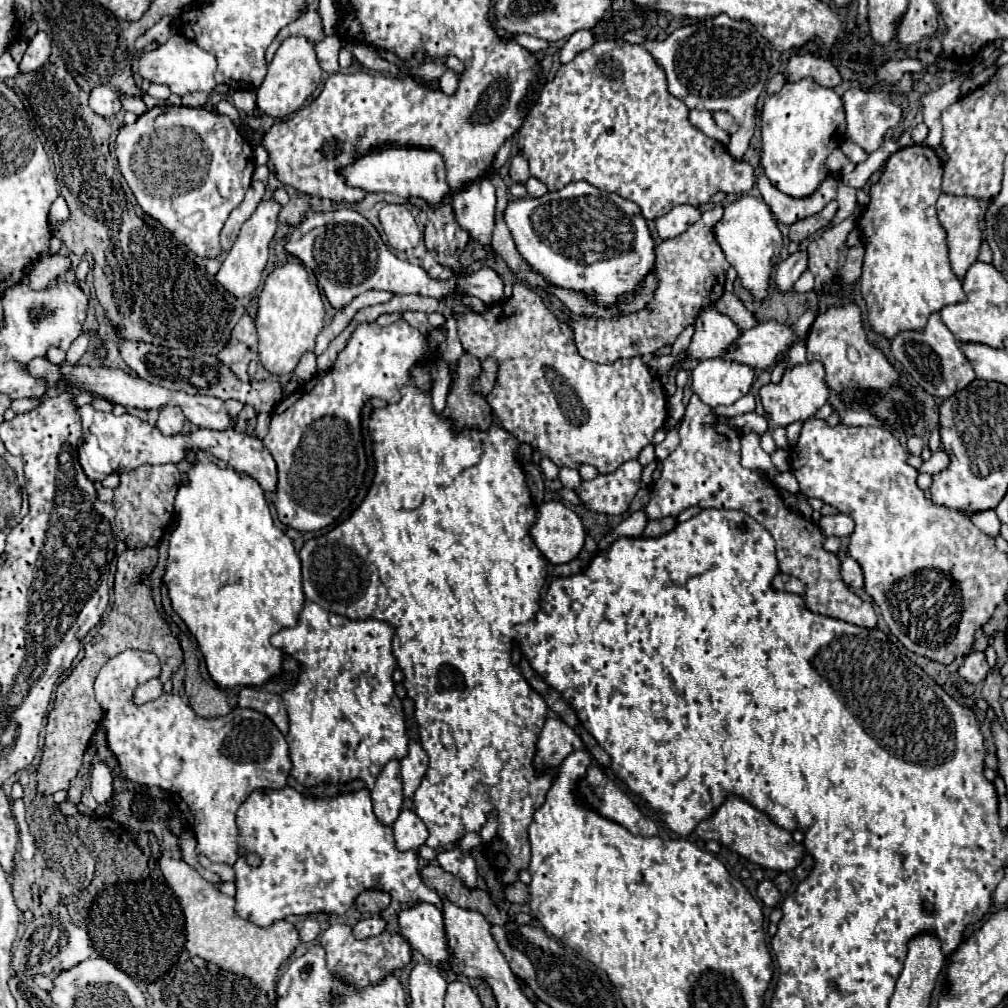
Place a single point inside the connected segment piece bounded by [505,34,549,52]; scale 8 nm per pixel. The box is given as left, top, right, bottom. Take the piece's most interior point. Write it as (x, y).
(525, 41)

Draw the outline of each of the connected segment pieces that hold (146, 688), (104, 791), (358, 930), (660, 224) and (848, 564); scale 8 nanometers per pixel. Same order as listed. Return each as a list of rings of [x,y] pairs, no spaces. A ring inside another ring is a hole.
[[[153,678],[153,680],[145,682],[145,684],[141,684],[139,688],[135,688],[135,692],[133,692],[133,702],[135,702],[135,704],[145,704],[145,702],[149,702],[149,700],[153,700],[153,698],[159,698],[161,694],[163,694],[161,682],[159,682],[157,678]]]
[[[93,766],[89,782],[91,782],[91,794],[99,804],[107,804],[113,798],[113,778],[107,766]]]
[[[379,914],[367,916],[367,918],[363,918],[363,920],[359,920],[359,922],[355,924],[353,936],[359,938],[359,940],[369,938],[369,936],[379,936],[379,934],[385,932],[385,926],[387,926],[387,922],[385,922]]]
[[[675,206],[671,212],[667,212],[665,216],[655,220],[657,226],[657,234],[661,240],[667,238],[675,238],[679,234],[683,234],[693,222],[697,222],[701,218],[701,212],[695,206]]]
[[[845,558],[841,564],[841,578],[849,588],[863,588],[863,570],[853,558]]]

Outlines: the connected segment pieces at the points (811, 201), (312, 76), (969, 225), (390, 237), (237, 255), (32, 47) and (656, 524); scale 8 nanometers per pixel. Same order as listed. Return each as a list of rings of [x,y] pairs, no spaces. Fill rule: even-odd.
[[[759,174],[759,176],[757,176],[757,188],[759,188],[763,200],[765,200],[767,206],[771,208],[775,220],[777,220],[779,224],[787,224],[787,226],[795,224],[795,220],[803,220],[803,218],[807,218],[807,216],[819,214],[819,212],[825,208],[827,202],[831,202],[831,200],[837,198],[837,186],[839,186],[839,180],[833,178],[833,176],[829,176],[829,178],[817,188],[817,192],[815,192],[813,196],[797,200],[797,198],[791,198],[791,196],[779,192],[779,190],[767,180],[765,174]]]
[[[303,36],[285,38],[281,42],[279,50],[275,52],[273,62],[269,64],[263,84],[257,88],[257,108],[273,118],[291,116],[317,90],[317,86],[321,84],[321,74],[323,74],[323,70],[317,62],[315,46]]]
[[[941,194],[937,200],[937,216],[947,232],[951,270],[959,280],[963,280],[967,268],[975,264],[981,250],[983,234],[977,226],[979,212],[977,198]]]
[[[385,204],[379,212],[379,222],[383,226],[387,244],[399,252],[413,250],[421,240],[417,222],[403,204]]]
[[[273,198],[269,200],[261,200],[257,210],[253,212],[253,216],[243,224],[241,232],[239,232],[239,238],[235,240],[233,248],[229,250],[225,262],[221,264],[221,270],[217,272],[217,280],[223,284],[223,288],[227,292],[231,292],[233,296],[237,298],[243,298],[243,296],[249,296],[251,292],[255,292],[255,288],[259,286],[261,282],[261,274],[263,274],[263,268],[269,260],[269,244],[275,236],[275,230],[277,230],[277,216],[279,216],[279,210],[281,210],[281,204],[275,202]]]
[[[37,32],[25,50],[25,56],[19,64],[19,70],[33,72],[33,70],[45,66],[49,56],[51,56],[51,40],[45,32]]]
[[[649,520],[645,528],[645,536],[661,536],[663,532],[669,532],[675,524],[671,520]]]

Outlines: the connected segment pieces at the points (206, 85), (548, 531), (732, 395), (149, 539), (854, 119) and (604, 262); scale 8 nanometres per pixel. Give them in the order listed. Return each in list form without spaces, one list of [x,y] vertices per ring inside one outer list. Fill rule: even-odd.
[[[181,34],[171,36],[165,44],[155,48],[153,52],[143,52],[139,58],[139,64],[137,64],[137,70],[145,80],[169,86],[169,90],[181,98],[187,92],[189,94],[193,94],[193,92],[211,94],[217,86],[215,84],[215,68],[217,68],[215,56],[211,56],[209,52],[203,52],[203,48],[199,48],[193,40],[187,40]]]
[[[545,502],[537,510],[531,538],[551,564],[569,564],[585,544],[585,530],[579,516],[561,502]]]
[[[703,360],[691,374],[691,390],[711,408],[731,406],[743,398],[753,384],[753,368],[731,360]]]
[[[163,464],[163,466],[139,466],[131,472],[119,474],[119,486],[113,488],[113,506],[117,510],[115,516],[115,528],[117,536],[121,540],[135,540],[135,544],[145,546],[157,546],[159,538],[163,536],[165,528],[169,526],[173,518],[173,500],[177,494],[177,488],[181,486],[183,478],[175,464]]]
[[[851,88],[843,94],[847,114],[847,138],[863,150],[873,152],[881,146],[885,132],[901,120],[901,108],[885,92],[863,92]]]
[[[571,182],[557,192],[547,192],[541,198],[517,198],[507,204],[503,220],[515,238],[519,254],[533,270],[543,274],[553,286],[583,290],[601,306],[613,306],[623,292],[635,290],[635,286],[653,268],[655,244],[639,206],[617,194],[601,192],[587,182]]]

